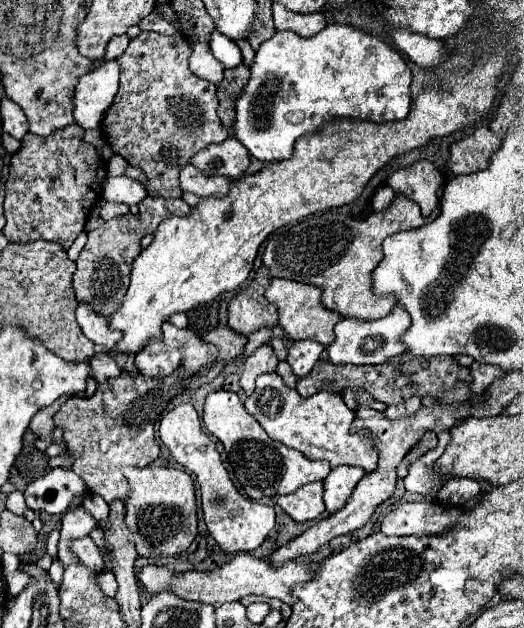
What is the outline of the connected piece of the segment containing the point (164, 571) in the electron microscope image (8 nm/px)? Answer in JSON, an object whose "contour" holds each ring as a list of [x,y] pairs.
{"contour":[[[238,553],[232,561],[224,563],[224,567],[218,567],[214,571],[188,571],[188,573],[176,573],[168,567],[160,565],[144,565],[138,573],[140,585],[144,587],[146,595],[158,595],[162,591],[172,591],[180,599],[186,601],[198,601],[212,607],[220,607],[228,601],[238,601],[244,595],[266,595],[276,597],[288,605],[292,605],[292,585],[304,583],[310,579],[310,573],[316,571],[316,563],[302,563],[302,561],[288,561],[282,567],[272,567],[266,559],[256,559],[248,553]]]}

